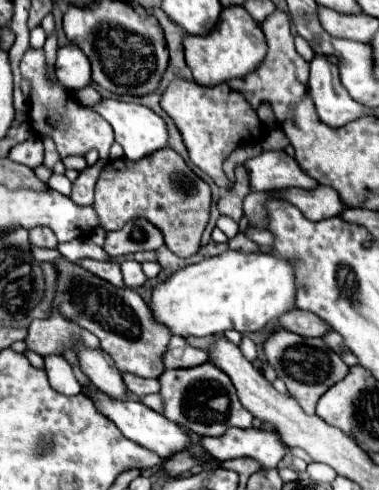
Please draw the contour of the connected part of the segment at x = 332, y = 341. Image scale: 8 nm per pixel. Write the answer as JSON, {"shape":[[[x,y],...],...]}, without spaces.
{"shape":[[[329,331],[329,335],[325,335],[323,337],[323,341],[349,365],[349,367],[353,367],[353,365],[357,365],[359,361],[357,361],[357,357],[349,351],[349,347],[343,343],[343,337],[341,335],[337,335],[335,331]]]}

